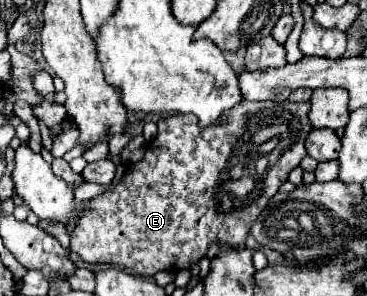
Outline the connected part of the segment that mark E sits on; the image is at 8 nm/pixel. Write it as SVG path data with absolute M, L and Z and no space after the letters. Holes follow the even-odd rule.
M241 101L223 113L219 125L211 127L199 127L191 113L159 119L159 133L145 145L143 159L129 163L119 185L85 205L83 217L71 233L71 251L93 265L117 265L141 277L153 277L157 271L189 269L191 263L205 257L211 243L243 245L261 207L307 155L305 139L313 129L309 109L311 101ZM249 161L253 161L253 177L247 173Z

